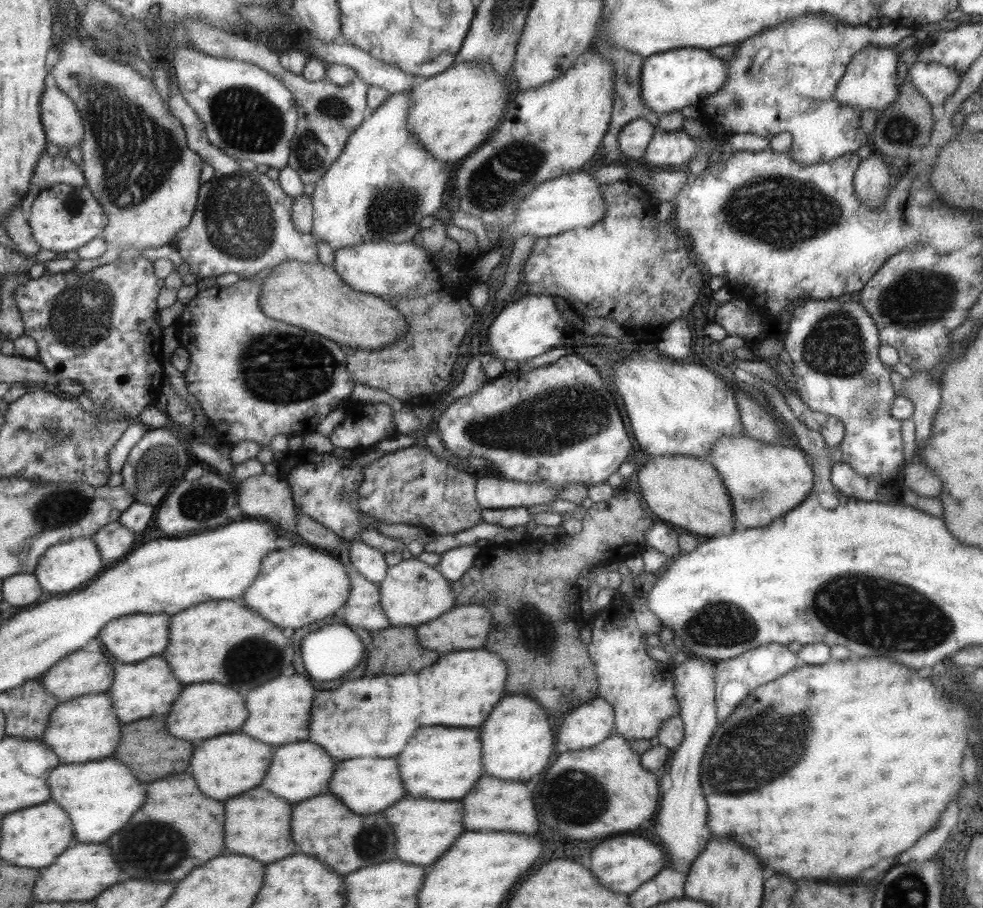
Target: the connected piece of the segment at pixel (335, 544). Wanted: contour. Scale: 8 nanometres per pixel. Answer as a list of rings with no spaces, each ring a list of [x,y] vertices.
[[[297,510],[296,534],[310,545],[324,549],[326,552],[340,554],[340,551],[344,548],[341,536],[320,524],[320,522],[301,514],[300,510]]]

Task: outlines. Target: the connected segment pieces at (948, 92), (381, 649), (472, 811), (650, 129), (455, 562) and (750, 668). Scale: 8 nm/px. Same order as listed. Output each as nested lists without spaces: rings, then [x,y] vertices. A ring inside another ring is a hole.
[[[917,60],[907,76],[931,104],[944,105],[956,92],[963,74],[940,63]]]
[[[390,626],[374,634],[374,648],[368,656],[368,672],[402,674],[404,670],[420,670],[438,660],[438,654],[424,648],[414,626]]]
[[[488,774],[474,784],[470,794],[464,798],[464,826],[466,830],[494,830],[494,832],[516,832],[516,834],[536,834],[538,832],[538,808],[532,798],[532,790],[524,782],[500,780]]]
[[[642,118],[626,124],[618,138],[619,148],[626,157],[644,158],[644,152],[653,140],[657,127]]]
[[[466,545],[448,550],[436,566],[444,578],[450,582],[460,580],[466,572],[476,565],[481,545]]]
[[[766,643],[752,650],[747,650],[742,654],[728,660],[716,661],[716,712],[718,724],[724,721],[734,712],[734,709],[744,700],[751,692],[773,681],[774,679],[789,673],[801,664],[797,654],[788,649],[788,645],[778,643]]]

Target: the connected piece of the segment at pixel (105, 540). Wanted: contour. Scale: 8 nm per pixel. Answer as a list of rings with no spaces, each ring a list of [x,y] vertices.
[[[115,520],[103,526],[92,536],[92,539],[96,541],[104,562],[112,562],[112,560],[124,558],[132,550],[132,546],[136,542],[136,534],[124,527],[120,521]]]

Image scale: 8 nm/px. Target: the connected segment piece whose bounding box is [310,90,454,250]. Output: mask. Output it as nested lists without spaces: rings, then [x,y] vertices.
[[[412,90],[390,93],[390,96],[386,98],[383,104],[375,111],[371,110],[364,122],[351,133],[348,142],[346,142],[344,151],[335,160],[334,164],[328,168],[326,174],[323,174],[320,180],[316,181],[316,184],[310,188],[313,200],[313,227],[311,233],[315,238],[320,238],[326,242],[326,244],[330,244],[334,250],[340,250],[342,246],[354,246],[354,244],[360,243],[379,243],[382,241],[401,243],[412,241],[420,230],[422,218],[430,215],[434,216],[438,212],[440,206],[442,206],[442,194],[444,194],[444,188],[446,188],[446,182],[448,182],[448,178],[450,178],[450,172],[452,172],[454,163],[450,161],[450,164],[448,164],[448,161],[436,160],[428,150],[422,147],[422,144],[411,134],[412,132],[408,130],[408,114],[410,114],[411,102]]]

